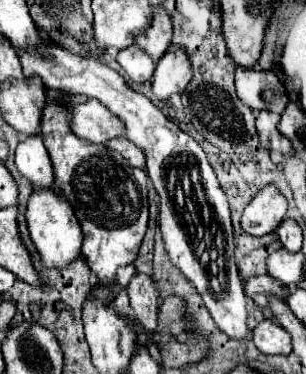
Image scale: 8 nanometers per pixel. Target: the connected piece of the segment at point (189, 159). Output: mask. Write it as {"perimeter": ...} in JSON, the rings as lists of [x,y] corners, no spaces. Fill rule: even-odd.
{"perimeter":[[[52,39],[46,41],[46,47],[44,47],[44,51],[40,51],[40,55],[28,55],[28,51],[18,51],[18,59],[24,69],[24,75],[26,77],[38,75],[44,81],[46,89],[94,97],[126,123],[126,137],[132,139],[138,147],[142,147],[146,151],[146,159],[148,159],[146,169],[148,169],[148,175],[150,175],[158,195],[160,195],[158,219],[160,219],[160,231],[162,231],[162,239],[164,239],[164,247],[170,257],[170,263],[174,267],[178,267],[178,271],[198,289],[212,319],[228,337],[242,339],[242,341],[248,339],[250,331],[246,327],[246,317],[248,317],[246,295],[242,289],[242,281],[240,281],[236,263],[234,263],[234,231],[232,231],[232,223],[230,223],[230,207],[228,207],[228,199],[226,199],[224,191],[220,189],[216,173],[210,167],[200,143],[194,141],[188,133],[184,133],[174,121],[164,117],[164,113],[146,95],[128,87],[128,83],[114,69],[110,69],[108,65],[104,65],[96,59],[76,55]]]}

